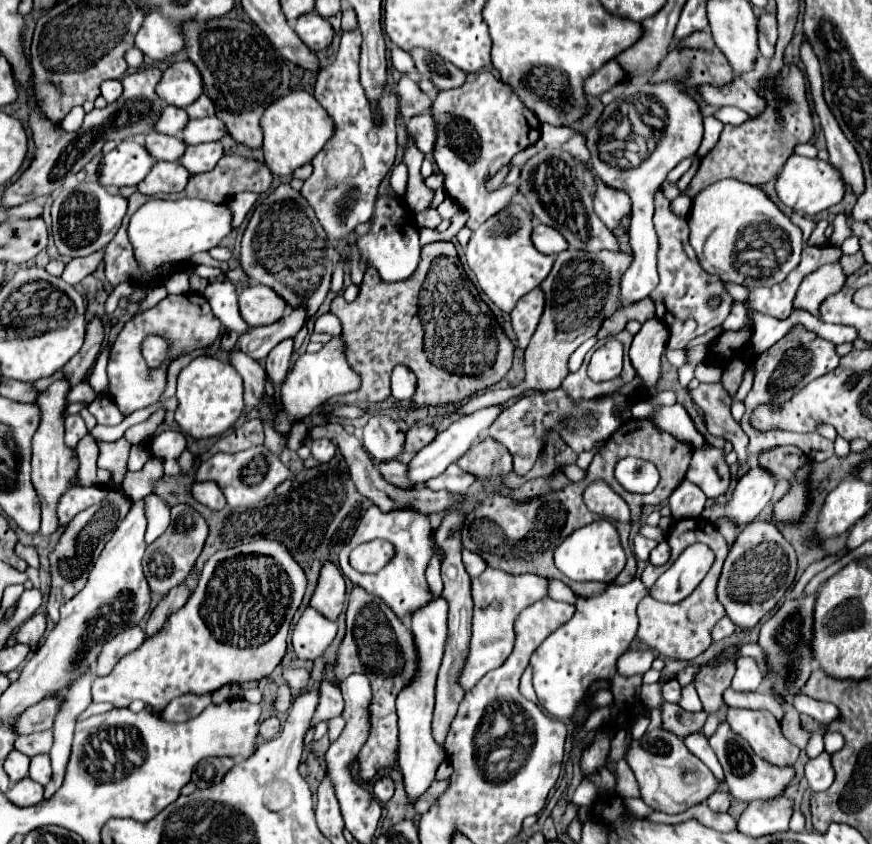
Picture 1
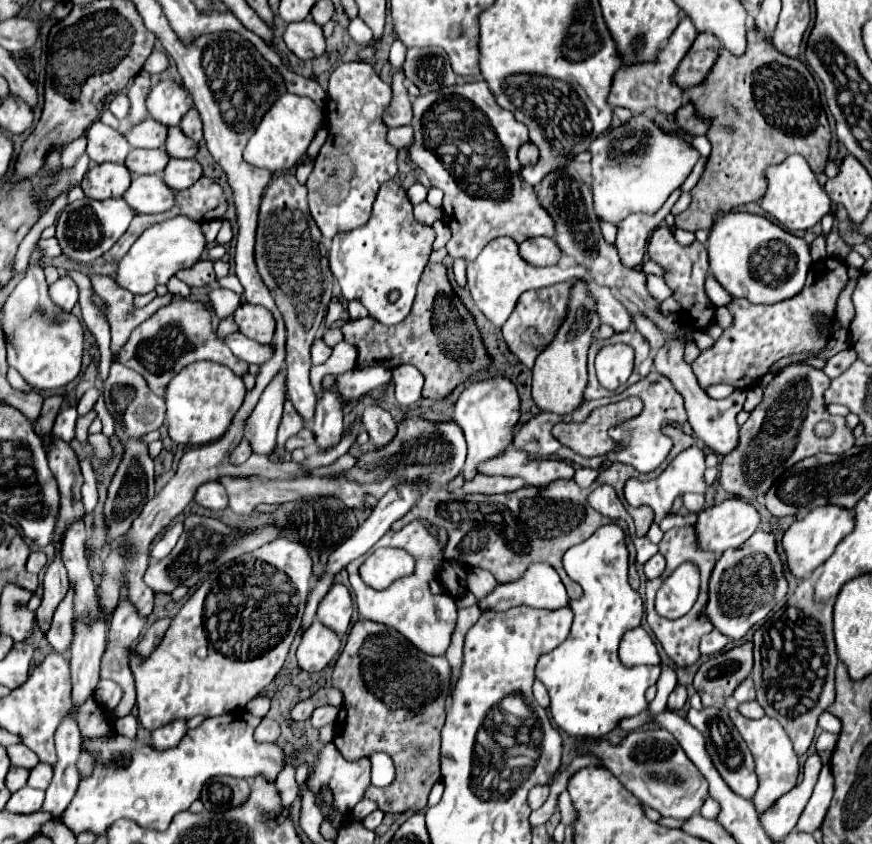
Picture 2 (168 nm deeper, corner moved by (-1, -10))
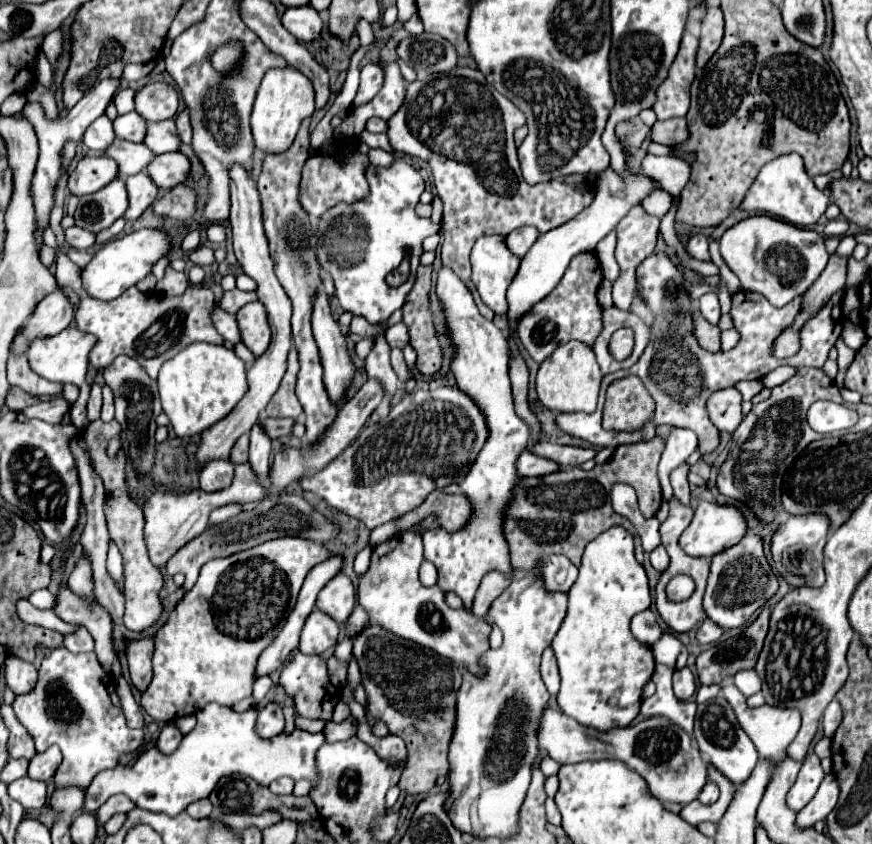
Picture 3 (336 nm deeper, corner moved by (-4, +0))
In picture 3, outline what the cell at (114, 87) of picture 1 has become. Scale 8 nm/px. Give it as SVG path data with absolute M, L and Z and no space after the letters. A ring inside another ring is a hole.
M123 88L123 90L119 90L119 92L115 94L113 102L115 102L119 114L133 112L133 110L135 110L135 90L133 90L133 88Z

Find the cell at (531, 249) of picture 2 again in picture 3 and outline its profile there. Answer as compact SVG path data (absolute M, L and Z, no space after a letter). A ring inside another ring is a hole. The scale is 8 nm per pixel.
M533 226L521 228L521 230L513 230L513 232L507 236L507 246L509 246L509 250L511 250L515 256L523 258L523 256L529 252L529 248L537 242L539 236L541 236L539 230L533 228Z

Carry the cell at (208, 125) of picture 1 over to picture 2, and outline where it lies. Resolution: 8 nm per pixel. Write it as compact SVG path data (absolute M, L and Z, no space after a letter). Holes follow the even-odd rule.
M170 126L164 150L170 158L194 158L198 152L198 144L184 136L184 132L180 132L178 126Z

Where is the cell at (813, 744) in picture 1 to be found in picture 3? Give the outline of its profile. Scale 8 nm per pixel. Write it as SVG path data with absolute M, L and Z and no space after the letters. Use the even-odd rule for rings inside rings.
M809 754L803 760L797 782L791 786L791 790L787 794L787 806L795 812L803 810L813 800L823 778L825 778L825 772L821 768L821 760L817 758L817 754Z

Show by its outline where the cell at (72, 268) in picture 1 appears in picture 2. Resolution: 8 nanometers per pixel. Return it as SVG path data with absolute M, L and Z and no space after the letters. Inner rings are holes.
M70 276L58 278L54 284L50 284L50 300L54 300L54 304L58 308L64 308L64 312L72 312L74 304L78 302L76 298L76 282Z

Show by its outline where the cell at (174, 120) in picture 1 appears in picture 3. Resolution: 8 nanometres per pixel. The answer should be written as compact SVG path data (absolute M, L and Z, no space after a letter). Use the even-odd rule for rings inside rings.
M129 112L129 114L119 116L113 122L113 128L115 128L117 138L131 140L131 142L143 142L147 134L147 120L141 118L141 114L137 112Z

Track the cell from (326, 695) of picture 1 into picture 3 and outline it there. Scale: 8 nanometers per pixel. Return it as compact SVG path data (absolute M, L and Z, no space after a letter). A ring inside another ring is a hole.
M279 778L279 780L275 780L271 786L269 786L269 790L273 792L273 794L279 794L279 796L287 796L287 794L293 794L293 786L295 786L295 780L293 778Z

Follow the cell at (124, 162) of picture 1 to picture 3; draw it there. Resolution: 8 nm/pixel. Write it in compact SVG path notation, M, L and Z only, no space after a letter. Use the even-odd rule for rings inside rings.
M85 156L79 160L77 168L69 174L67 188L75 196L85 196L107 186L111 180L117 178L117 174L119 174L119 168L117 168L117 162L113 162L113 158Z

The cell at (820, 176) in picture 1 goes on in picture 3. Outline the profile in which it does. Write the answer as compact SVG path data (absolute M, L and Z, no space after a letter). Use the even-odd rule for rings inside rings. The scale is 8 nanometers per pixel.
M789 152L767 162L741 204L743 210L761 210L799 228L809 228L817 224L817 220L825 214L827 206L829 196L815 186L813 178L807 174L803 166L803 158L797 152Z

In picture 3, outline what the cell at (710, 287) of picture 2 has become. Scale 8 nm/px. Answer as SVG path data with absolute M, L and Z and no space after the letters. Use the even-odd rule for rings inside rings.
M693 234L687 242L687 252L697 258L697 260L703 260L703 262L711 262L711 256L709 256L709 250L707 250L707 236L705 234Z

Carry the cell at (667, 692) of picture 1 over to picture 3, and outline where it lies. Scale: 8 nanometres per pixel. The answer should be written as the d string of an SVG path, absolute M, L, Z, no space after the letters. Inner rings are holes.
M689 668L677 670L673 674L673 692L679 700L689 700L695 694L695 678Z

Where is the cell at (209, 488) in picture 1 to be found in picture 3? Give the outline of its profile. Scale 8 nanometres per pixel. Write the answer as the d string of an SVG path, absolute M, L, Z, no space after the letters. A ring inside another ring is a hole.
M213 460L205 464L199 476L201 490L205 492L217 492L223 490L225 486L231 486L233 482L233 464L227 460Z

